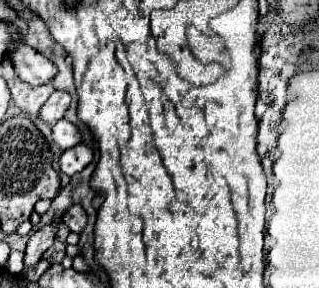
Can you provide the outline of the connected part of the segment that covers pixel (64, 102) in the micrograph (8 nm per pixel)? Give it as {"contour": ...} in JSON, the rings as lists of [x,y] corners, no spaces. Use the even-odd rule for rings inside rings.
{"contour":[[[54,90],[48,102],[42,106],[40,118],[48,124],[56,124],[60,118],[64,118],[68,106],[70,106],[70,94],[66,90]]]}

